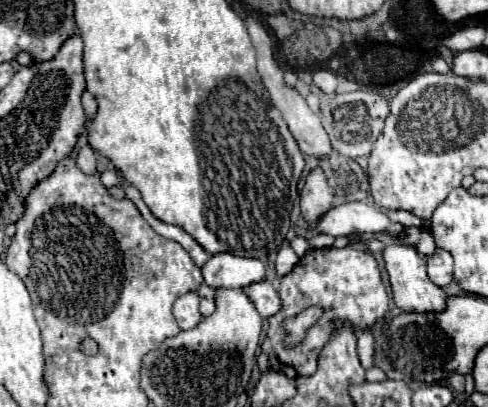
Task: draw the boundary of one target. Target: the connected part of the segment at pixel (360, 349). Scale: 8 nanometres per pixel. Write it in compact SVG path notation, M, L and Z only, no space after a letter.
M361 330L357 336L357 354L363 368L373 366L373 334L369 330Z

